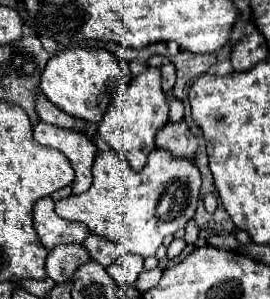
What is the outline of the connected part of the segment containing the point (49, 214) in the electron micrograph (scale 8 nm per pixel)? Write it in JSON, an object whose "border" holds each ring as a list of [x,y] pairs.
{"border":[[[51,197],[39,199],[35,203],[35,207],[33,207],[33,227],[35,227],[41,243],[47,249],[53,249],[55,245],[61,245],[61,243],[83,243],[91,235],[87,225],[61,219],[55,213],[55,203],[53,203]]]}

